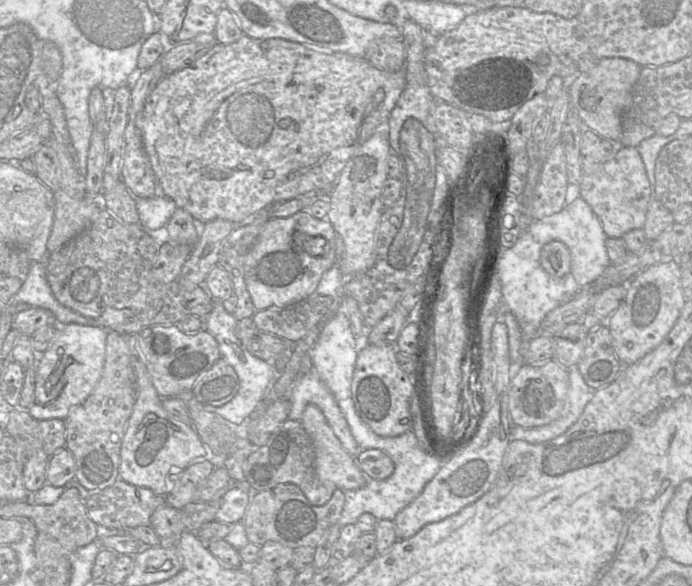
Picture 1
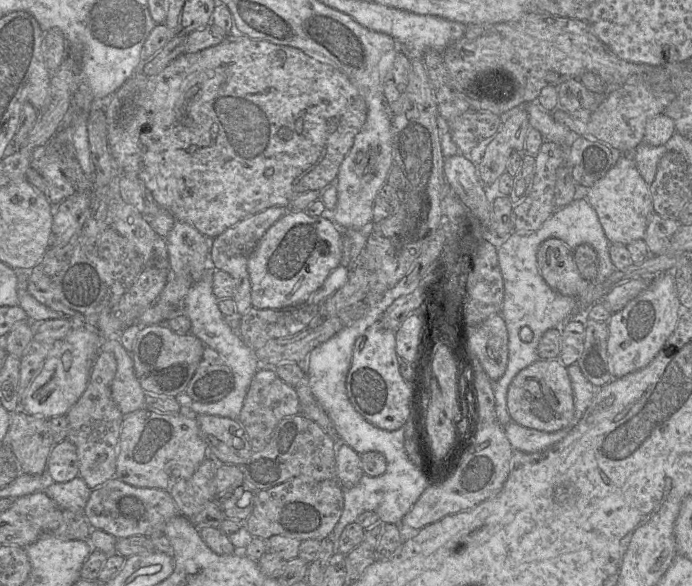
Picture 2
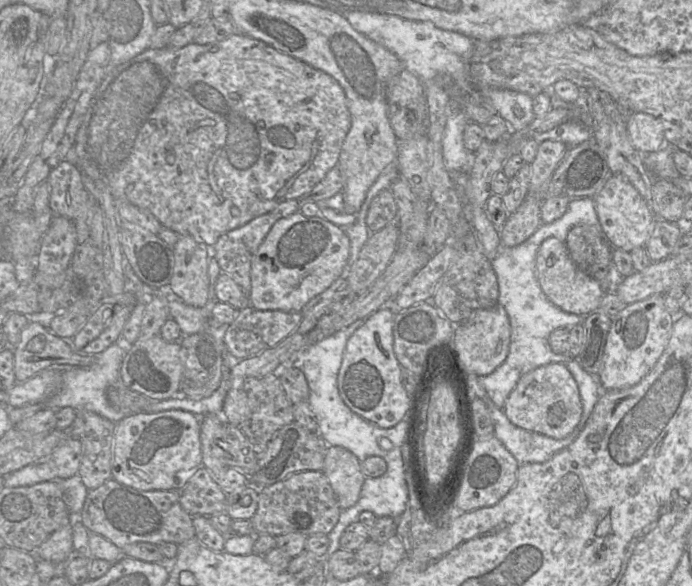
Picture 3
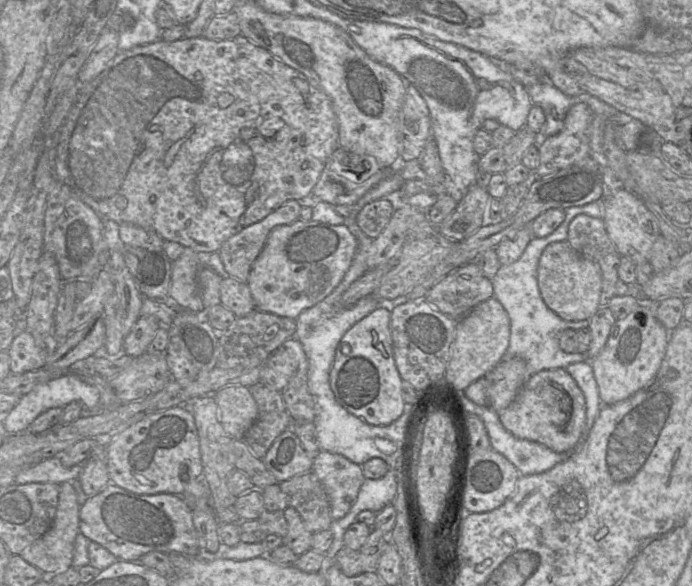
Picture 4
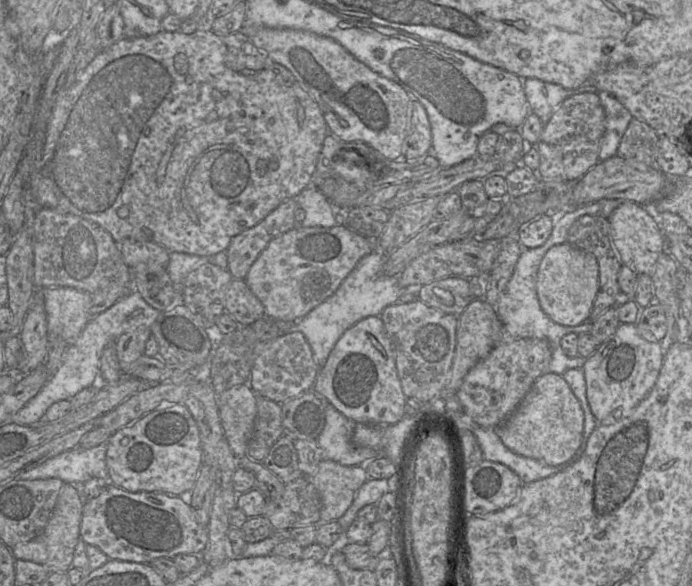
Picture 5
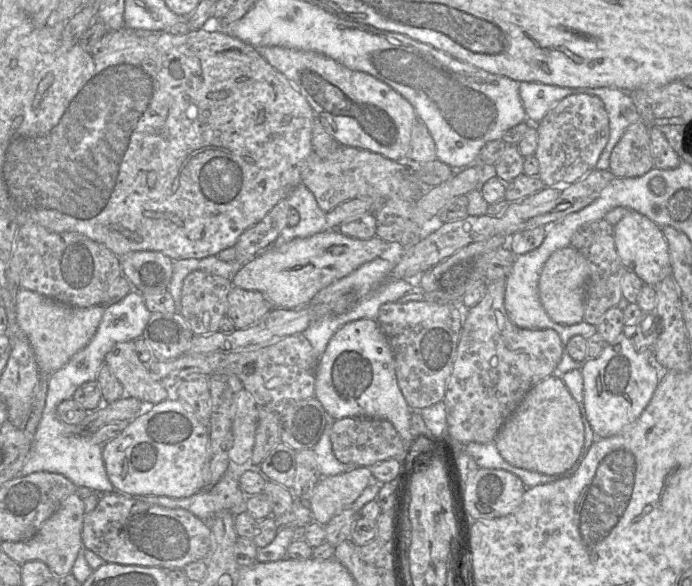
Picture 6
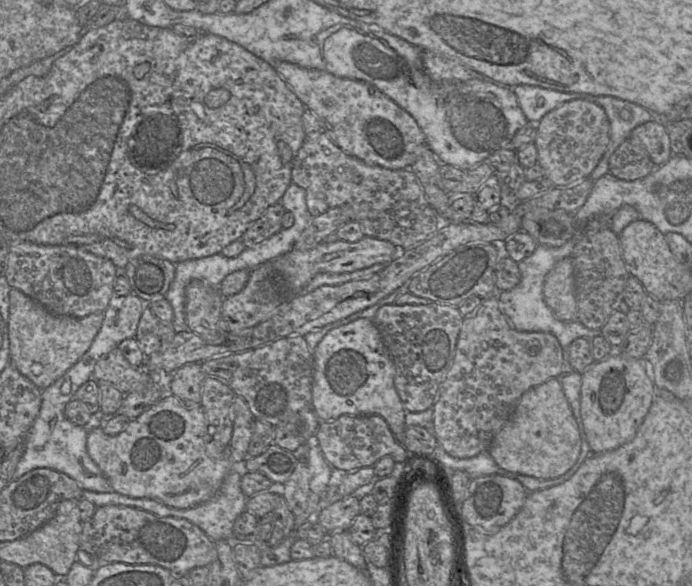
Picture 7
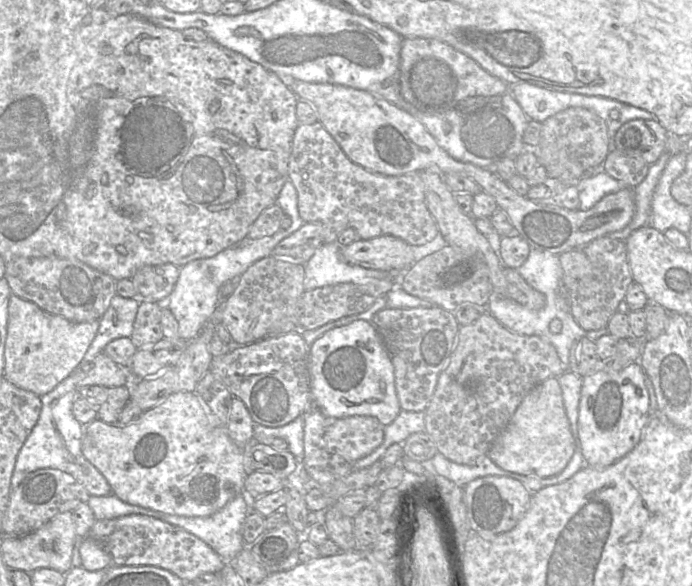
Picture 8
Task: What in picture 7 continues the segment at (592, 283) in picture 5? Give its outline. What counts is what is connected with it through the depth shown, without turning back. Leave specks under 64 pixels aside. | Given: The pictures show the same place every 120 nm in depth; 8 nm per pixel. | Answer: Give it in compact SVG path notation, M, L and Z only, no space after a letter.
M571 257L558 261L547 274L543 295L556 318L561 321L577 320L576 286Z

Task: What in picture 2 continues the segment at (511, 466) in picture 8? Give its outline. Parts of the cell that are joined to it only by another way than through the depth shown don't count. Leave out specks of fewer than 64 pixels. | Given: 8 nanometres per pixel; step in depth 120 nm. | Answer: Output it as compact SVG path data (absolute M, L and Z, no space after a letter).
M552 358L539 359L522 369L508 388L507 407L512 421L523 427L547 432L566 427L574 415L574 393L567 367Z

